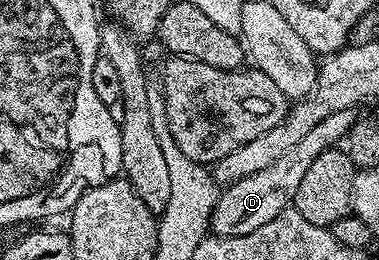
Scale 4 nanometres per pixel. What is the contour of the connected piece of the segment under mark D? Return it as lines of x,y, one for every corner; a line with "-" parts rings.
356,107
345,108
343,111
333,112
312,127
308,134
304,135
294,146
288,147
280,158
276,159
271,166
255,174
245,176
244,179
234,181
227,186
218,197
216,207
211,217
211,232
215,236
235,237
246,235
256,227
262,227
270,223
276,215
289,208
294,201
296,191
299,190
300,182
304,179
305,172
312,163
319,158
325,150
335,148
349,134
355,122
359,120
360,113

